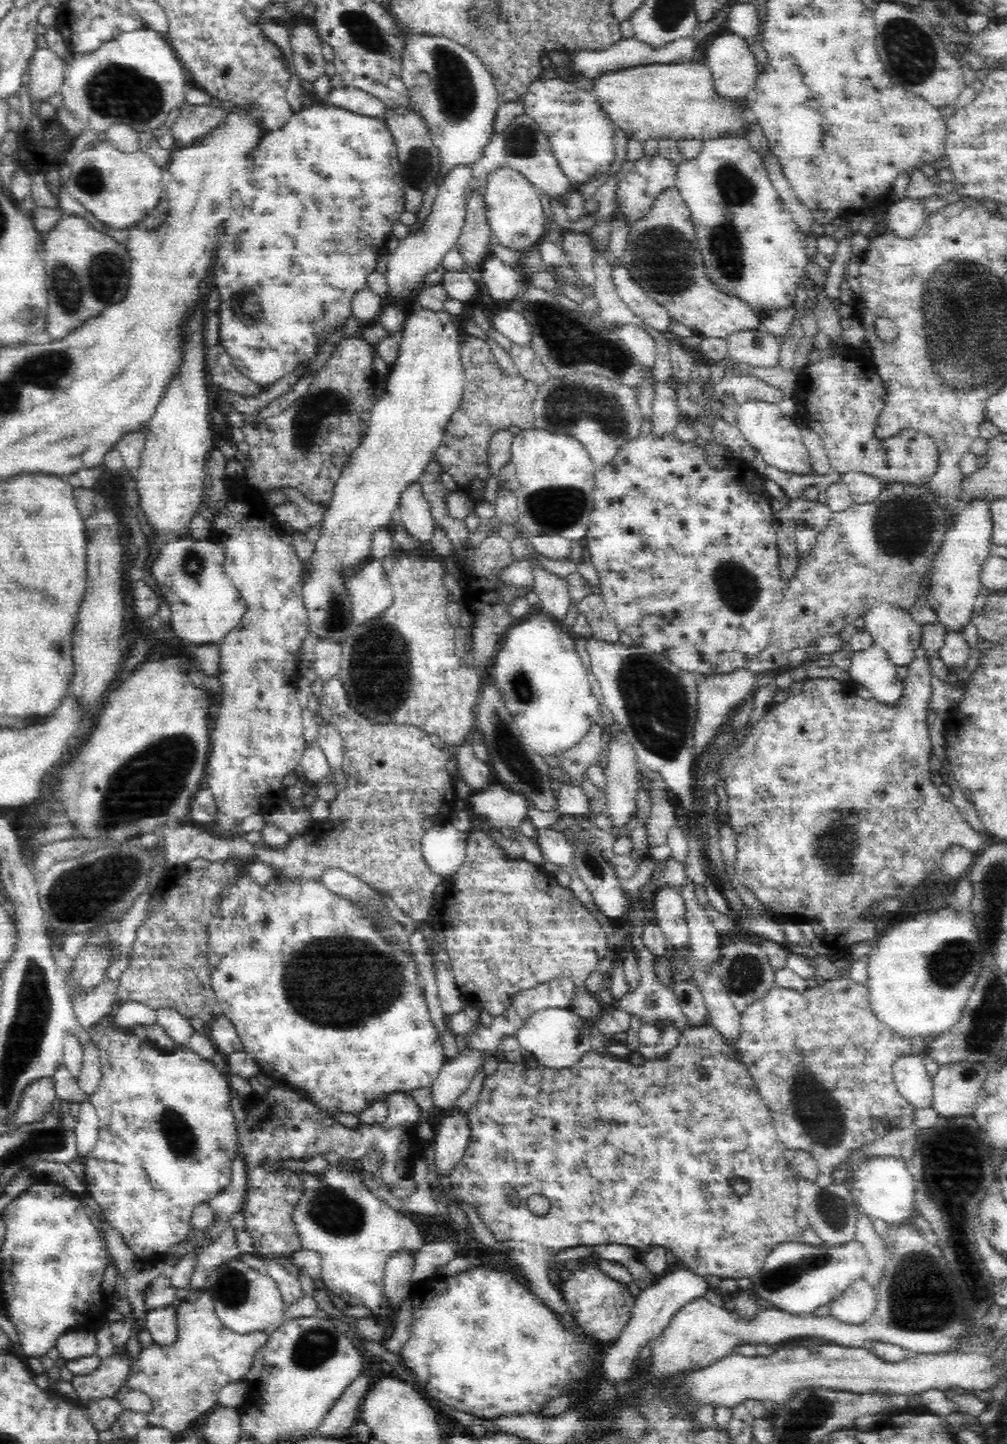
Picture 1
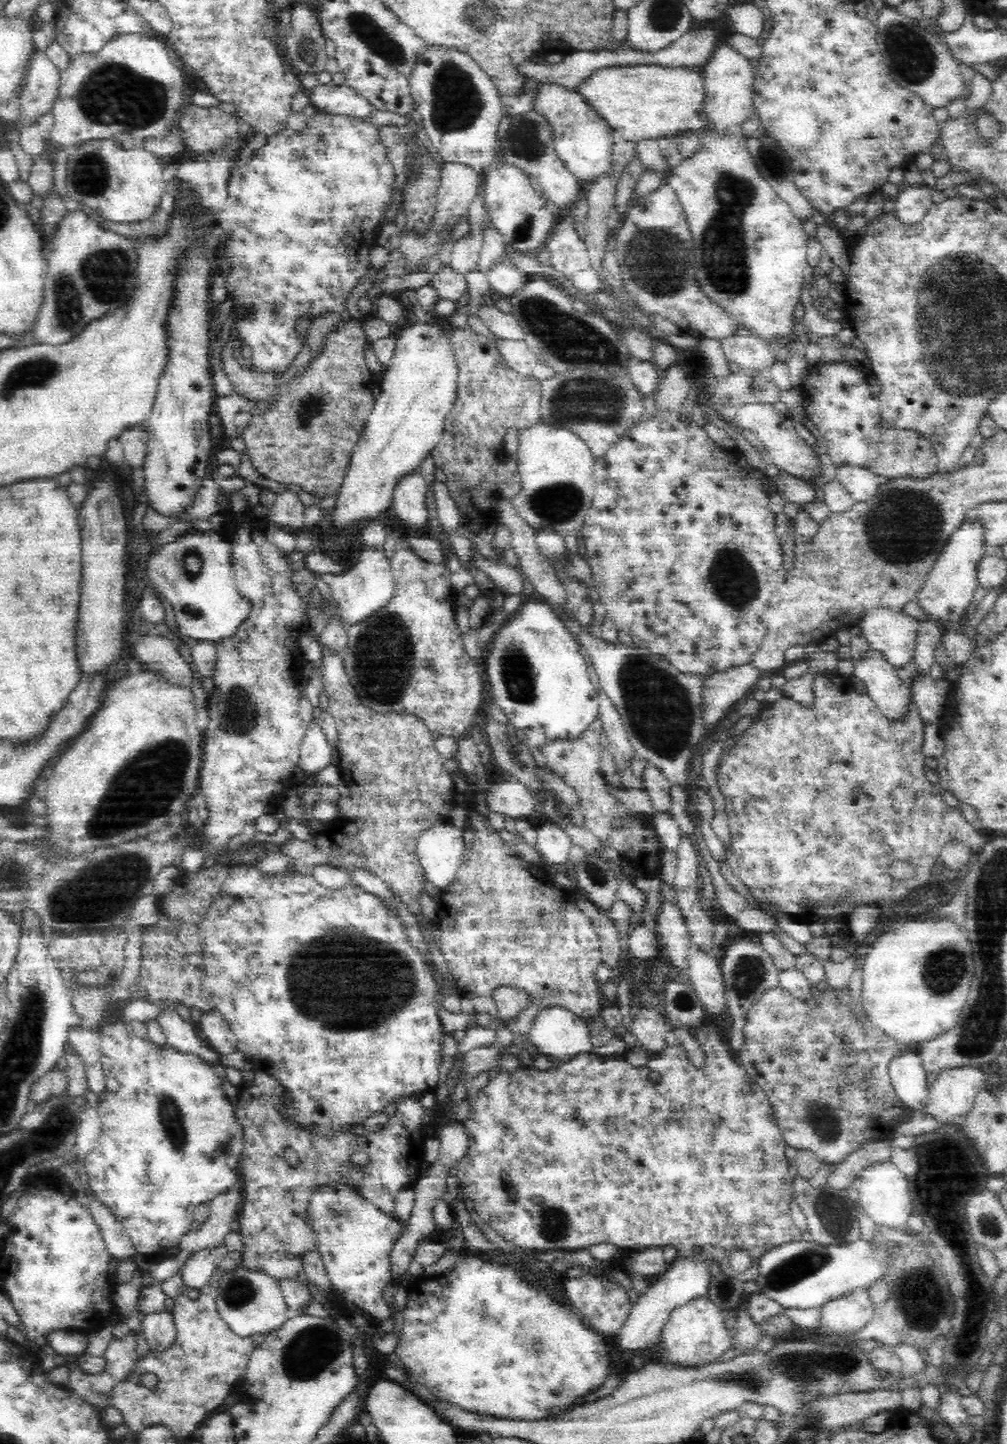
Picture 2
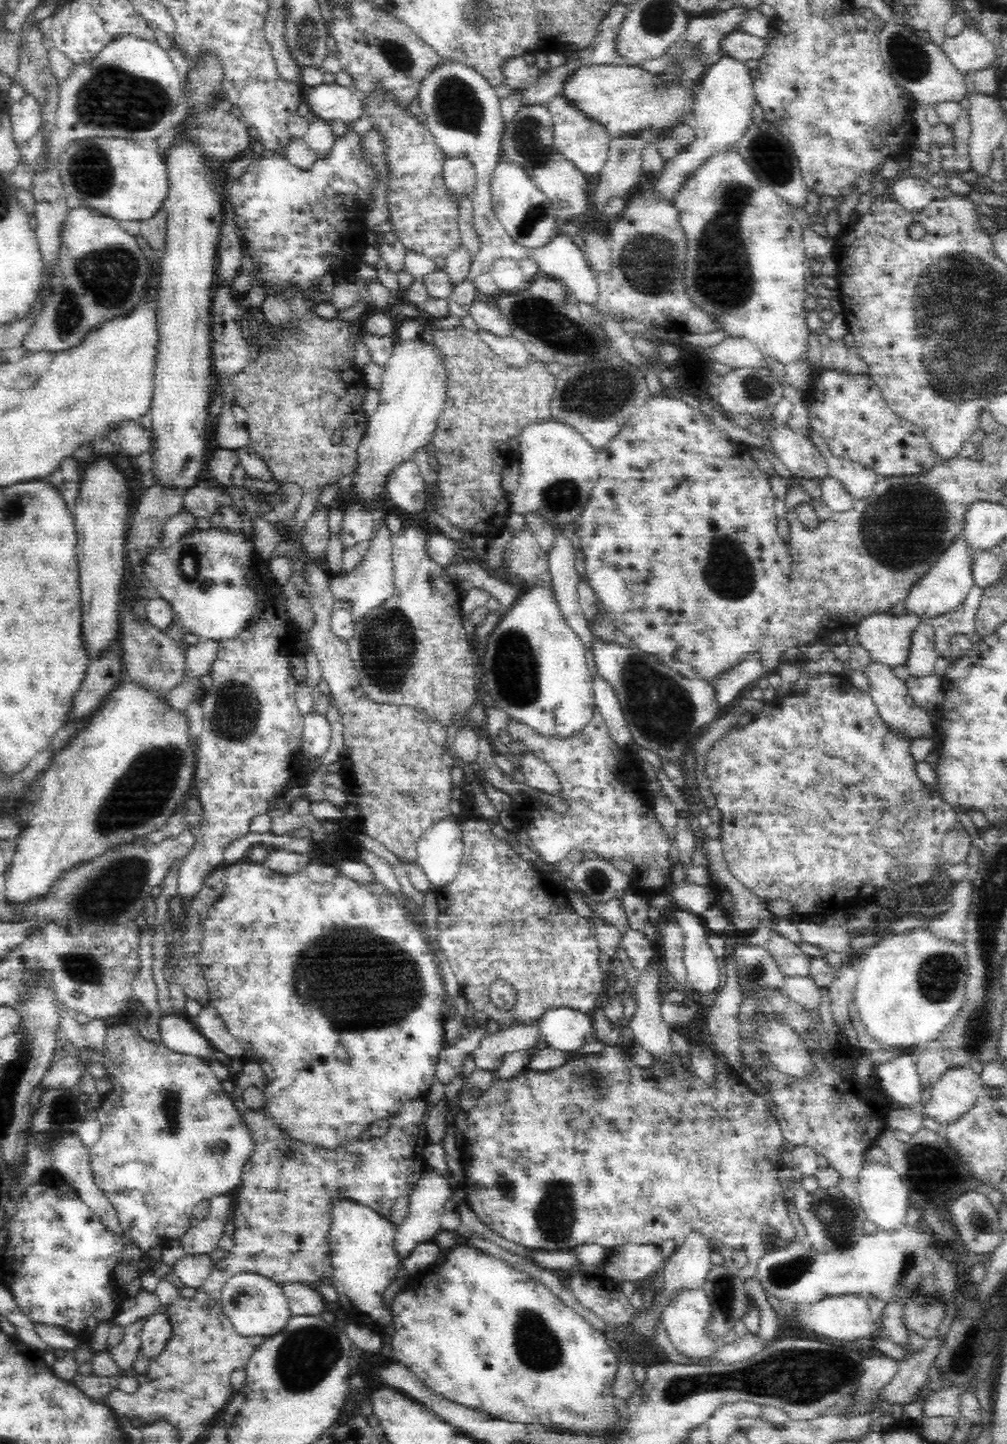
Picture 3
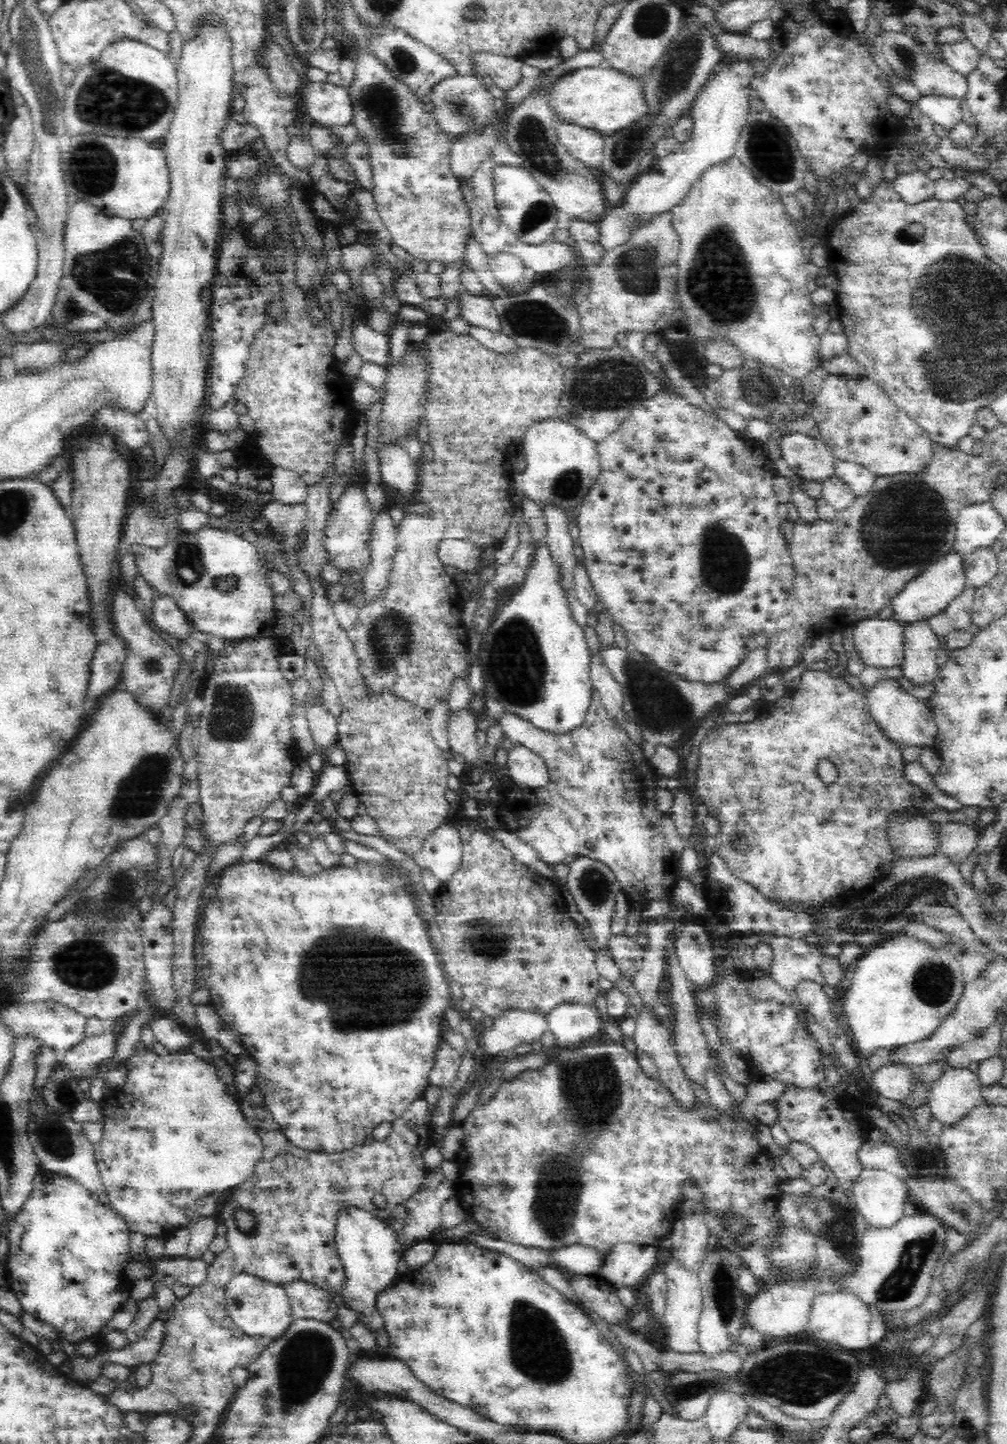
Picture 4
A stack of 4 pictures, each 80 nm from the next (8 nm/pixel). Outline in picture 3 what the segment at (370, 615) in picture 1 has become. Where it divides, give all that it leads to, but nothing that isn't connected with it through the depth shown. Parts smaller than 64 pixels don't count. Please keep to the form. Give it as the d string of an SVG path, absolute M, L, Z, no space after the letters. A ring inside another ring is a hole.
M385 524L380 525L379 535L373 540L366 554L360 558L360 562L348 570L348 572L338 574L328 574L328 587L336 600L348 602L348 613L350 613L350 621L354 624L369 613L373 608L380 606L386 602L386 599L392 597L395 590L393 582L393 562L391 559L392 541L389 538L389 531Z

